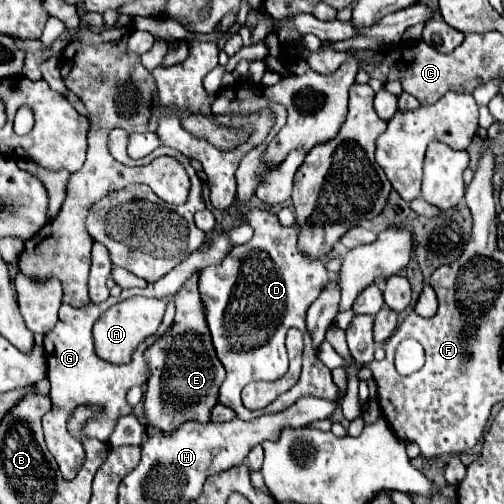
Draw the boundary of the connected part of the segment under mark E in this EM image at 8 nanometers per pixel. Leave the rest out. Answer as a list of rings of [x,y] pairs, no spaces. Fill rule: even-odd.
[[[200,273],[192,275],[172,297],[176,305],[176,319],[172,327],[144,351],[144,359],[150,369],[150,379],[144,393],[144,411],[148,415],[148,425],[164,435],[172,435],[172,431],[186,421],[212,423],[212,409],[218,403],[220,383],[226,375],[224,365],[216,359],[216,349],[212,347],[212,337],[204,315],[204,301],[200,299],[198,291],[198,277]],[[184,339],[198,339],[196,351],[192,351]]]

